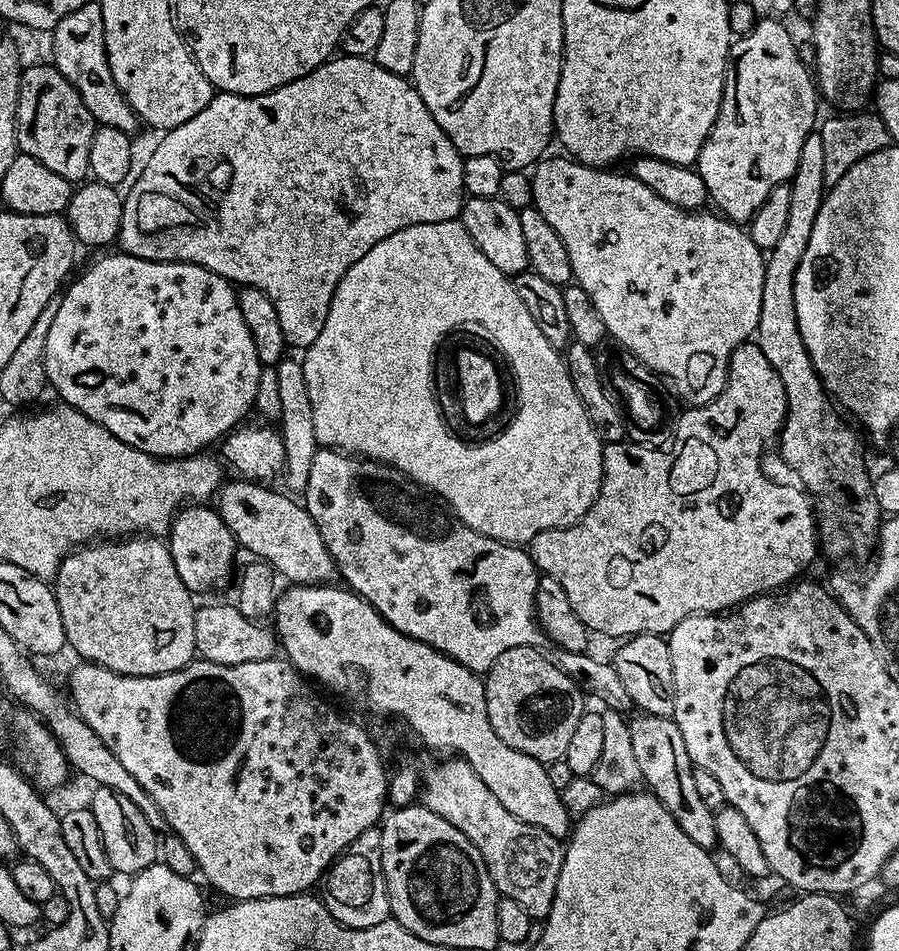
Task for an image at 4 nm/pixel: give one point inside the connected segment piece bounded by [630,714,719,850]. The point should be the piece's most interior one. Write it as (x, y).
(669, 771)

